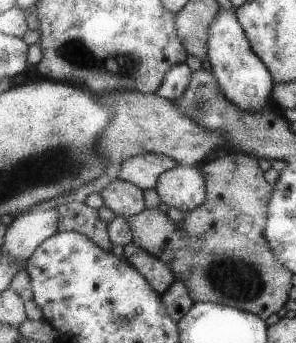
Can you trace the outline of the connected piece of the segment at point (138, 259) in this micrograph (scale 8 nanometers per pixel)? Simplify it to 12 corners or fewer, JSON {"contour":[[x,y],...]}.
{"contour":[[134,242],[124,257],[161,296],[177,279],[165,261]]}

